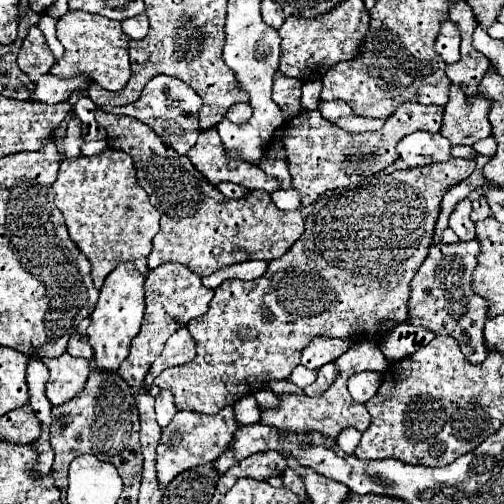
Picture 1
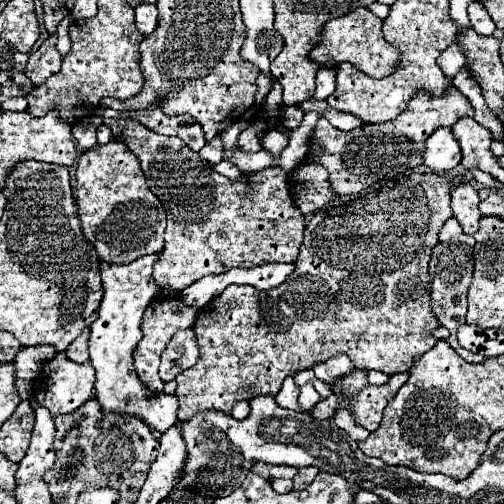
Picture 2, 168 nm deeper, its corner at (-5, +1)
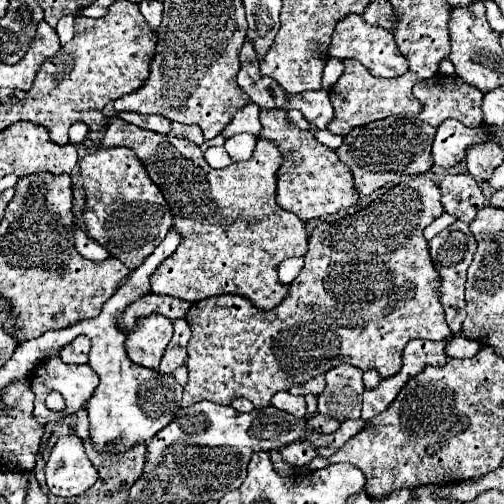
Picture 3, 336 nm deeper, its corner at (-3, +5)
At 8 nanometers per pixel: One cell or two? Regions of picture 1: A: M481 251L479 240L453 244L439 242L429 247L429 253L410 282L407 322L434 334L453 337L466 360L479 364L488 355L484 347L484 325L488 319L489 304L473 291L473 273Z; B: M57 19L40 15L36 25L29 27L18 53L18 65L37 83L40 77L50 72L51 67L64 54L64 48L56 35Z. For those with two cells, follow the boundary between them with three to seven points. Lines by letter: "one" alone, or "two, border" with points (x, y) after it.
A: one
B: two, border (36, 24), (36, 27), (44, 37), (45, 44), (56, 58)

